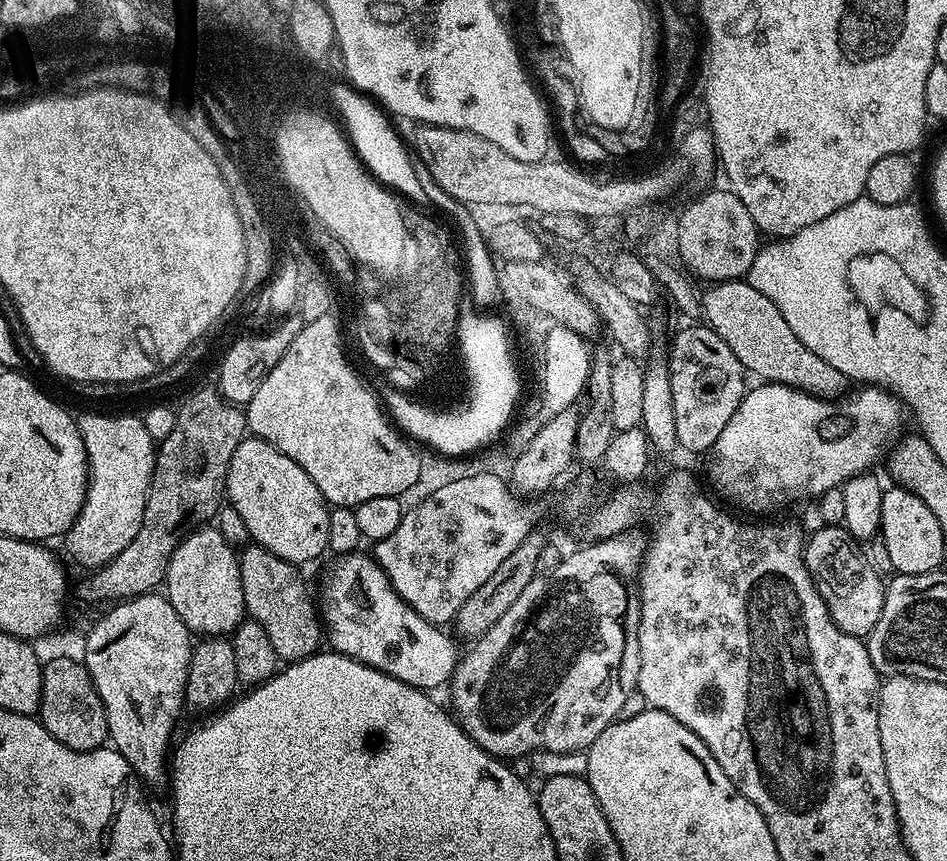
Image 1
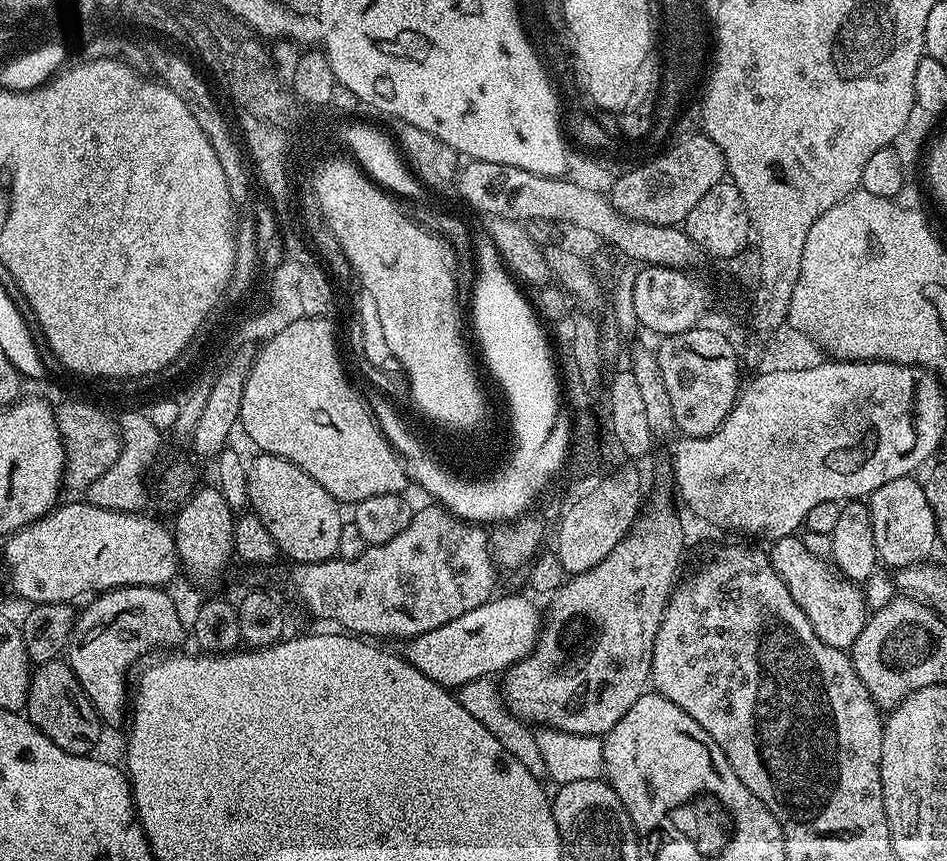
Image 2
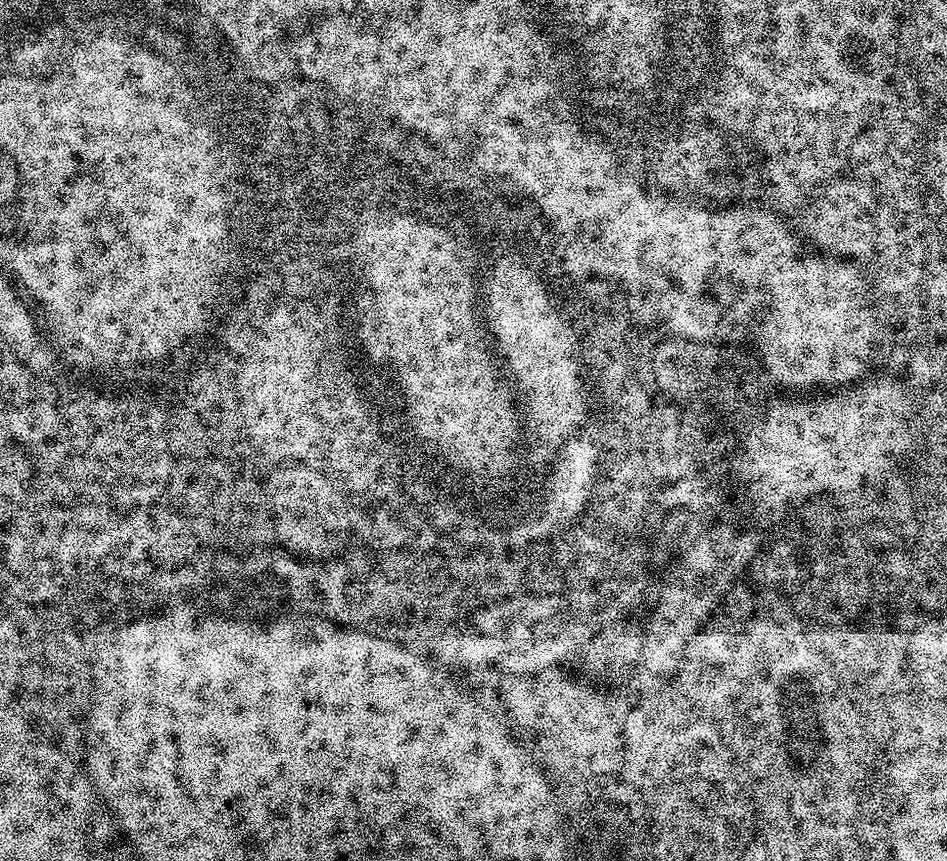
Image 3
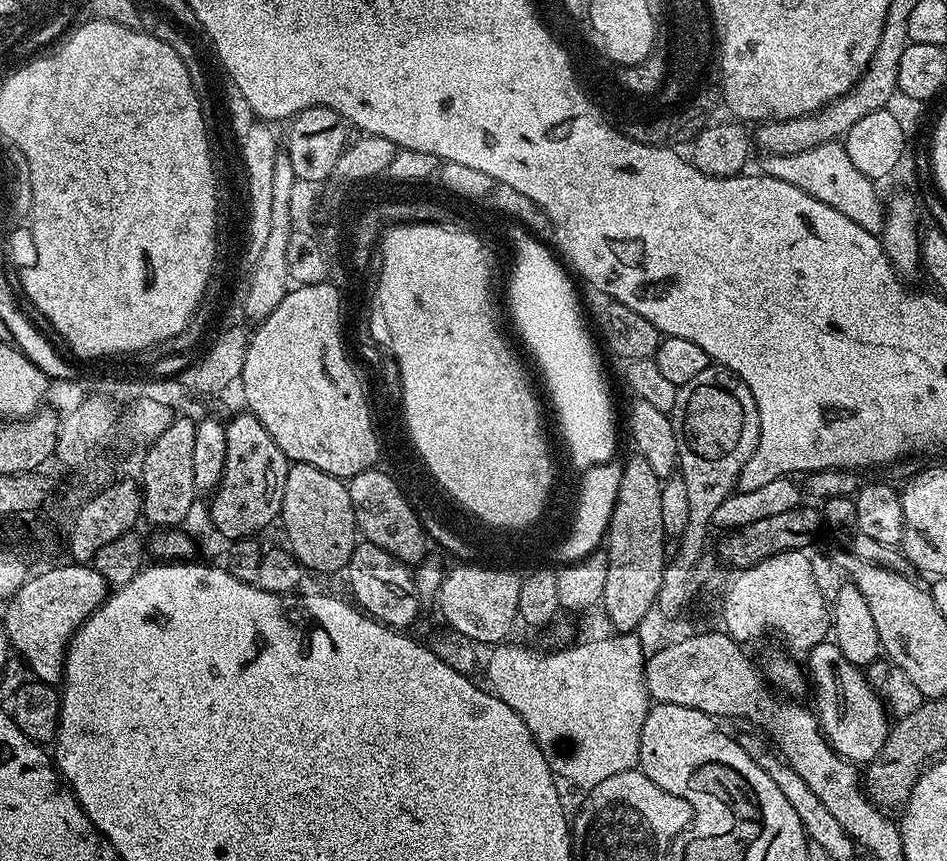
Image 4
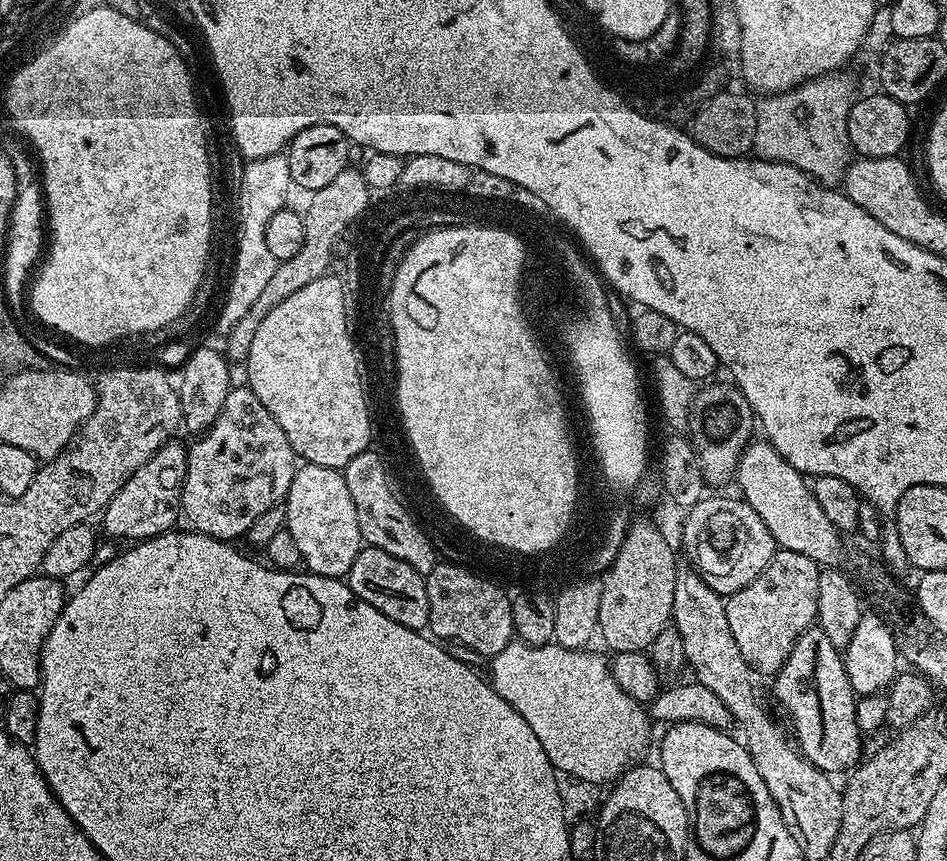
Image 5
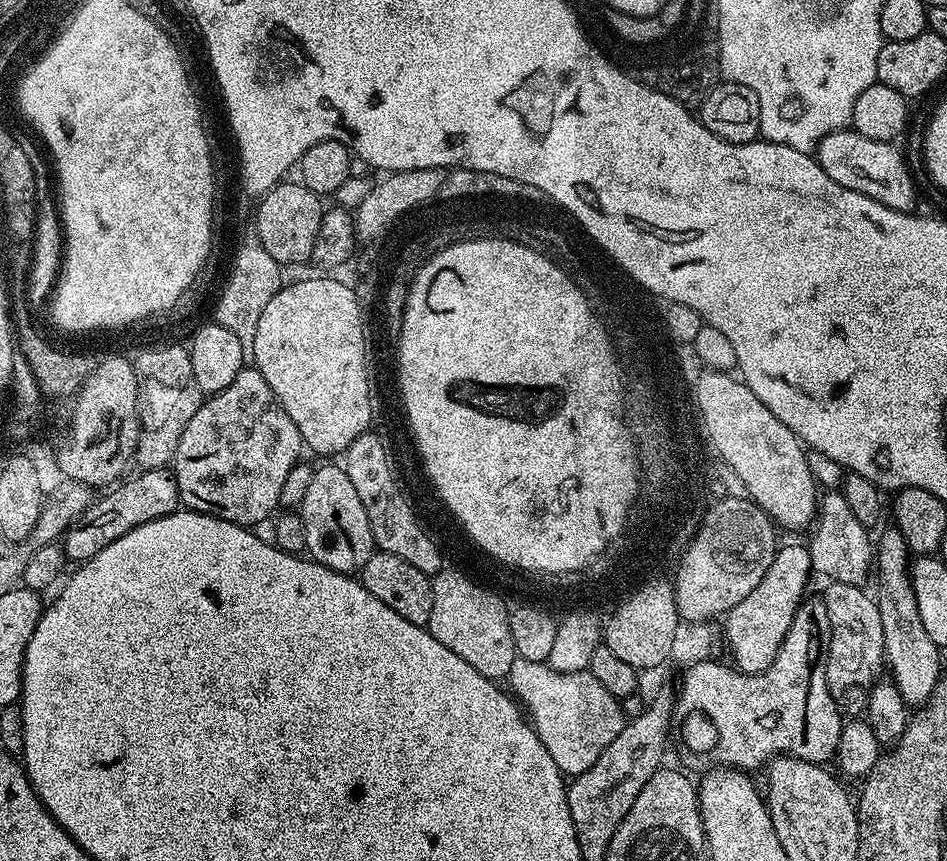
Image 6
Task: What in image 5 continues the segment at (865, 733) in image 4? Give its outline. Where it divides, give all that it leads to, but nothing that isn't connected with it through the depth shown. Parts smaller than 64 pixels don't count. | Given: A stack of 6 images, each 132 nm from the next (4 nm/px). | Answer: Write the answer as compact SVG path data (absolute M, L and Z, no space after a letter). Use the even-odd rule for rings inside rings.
M818 626L807 628L804 631L808 636L806 640L801 636L798 642L802 642L802 646L798 646L800 650L796 654L814 654L818 652L820 660L824 662L824 666L816 666L816 676L834 676L832 684L836 686L838 692L826 692L824 696L824 704L818 704L818 714L820 714L820 722L822 722L822 732L808 732L808 718L810 712L808 710L800 710L800 726L799 730L794 733L795 743L800 749L800 753L804 755L808 761L816 768L829 774L837 774L836 772L847 773L849 770L861 763L860 756L860 739L862 733L858 722L856 721L856 702L857 695L850 686L850 678L846 678L846 670L842 659L841 649L834 646L834 642L830 642L830 638L826 638L826 634L822 634L822 630Z

